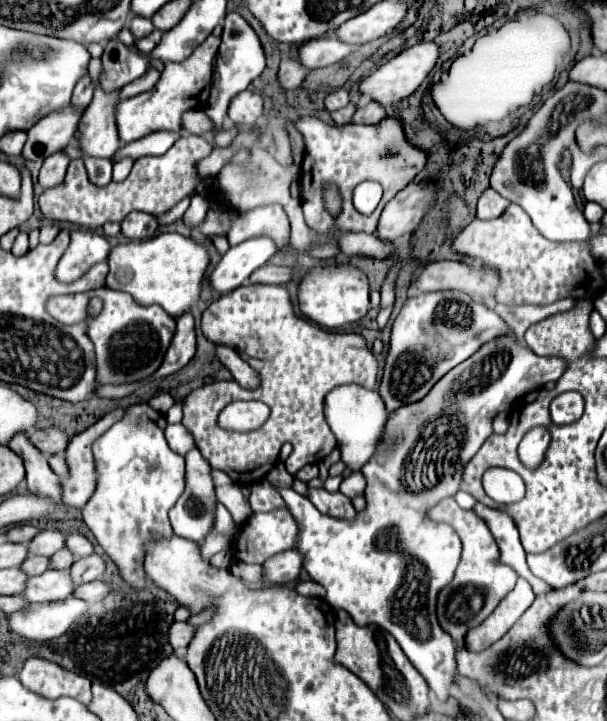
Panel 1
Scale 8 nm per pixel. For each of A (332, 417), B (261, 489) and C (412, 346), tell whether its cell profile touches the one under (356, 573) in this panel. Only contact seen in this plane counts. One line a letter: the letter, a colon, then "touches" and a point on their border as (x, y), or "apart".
A: touches (380, 443)
B: touches (282, 497)
C: touches (449, 370)

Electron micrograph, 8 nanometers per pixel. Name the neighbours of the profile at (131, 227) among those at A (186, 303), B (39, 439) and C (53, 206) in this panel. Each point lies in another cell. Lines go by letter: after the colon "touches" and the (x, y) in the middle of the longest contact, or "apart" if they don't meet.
A: touches (141, 240)
B: apart
C: touches (139, 211)

